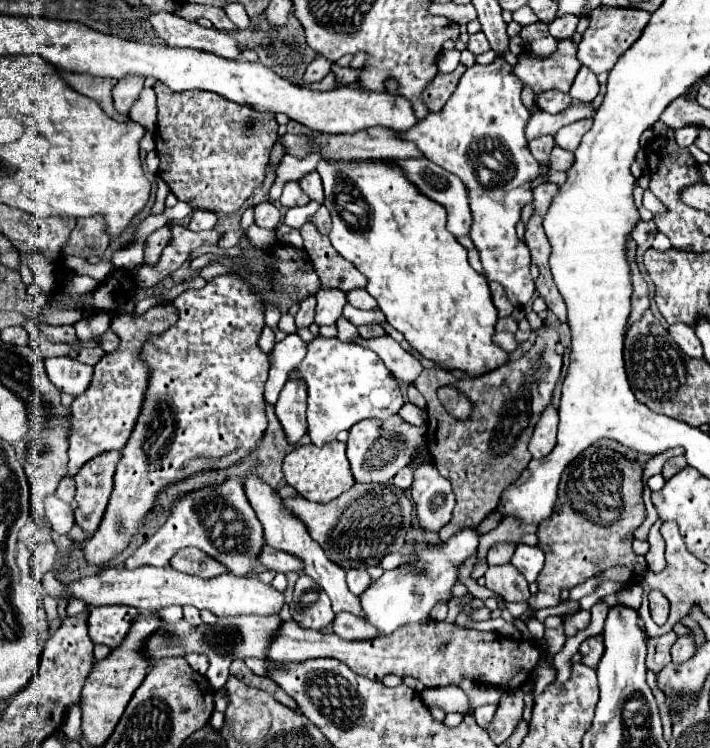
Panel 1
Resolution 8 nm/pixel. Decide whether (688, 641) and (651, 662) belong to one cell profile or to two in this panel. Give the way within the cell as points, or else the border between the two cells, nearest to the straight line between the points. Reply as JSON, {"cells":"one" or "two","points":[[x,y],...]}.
{"cells":"two","points":[[671,662],[670,649],[672,648],[672,645],[674,645],[676,637]]}

